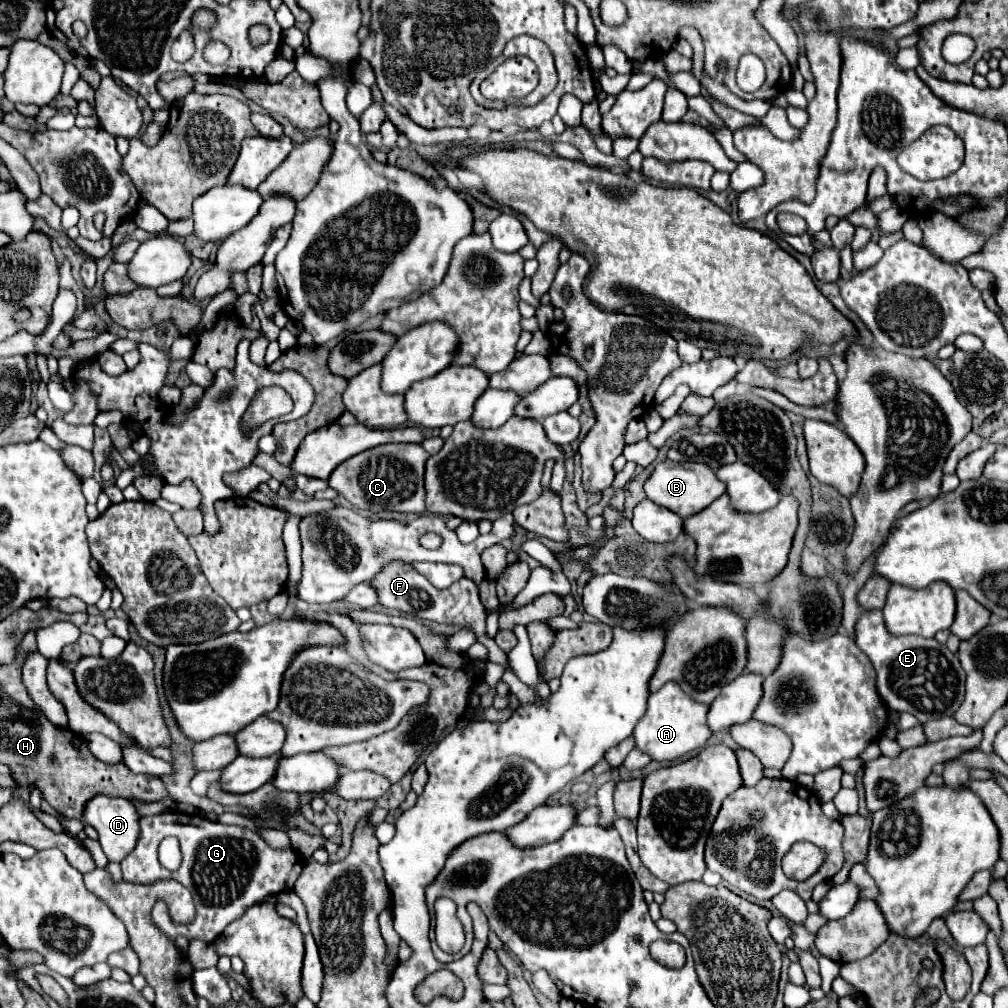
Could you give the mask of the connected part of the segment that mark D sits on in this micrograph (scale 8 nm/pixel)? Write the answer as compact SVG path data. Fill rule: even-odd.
M98 795L86 803L84 823L98 831L102 851L110 861L120 863L140 837L140 815L130 799Z

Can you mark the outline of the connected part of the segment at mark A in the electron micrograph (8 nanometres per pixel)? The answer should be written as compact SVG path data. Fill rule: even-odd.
M666 683L660 691L648 697L648 709L640 723L634 729L636 747L646 751L656 761L672 761L686 753L704 747L712 737L712 731L706 723L708 705L696 703L692 697L684 695L678 683Z

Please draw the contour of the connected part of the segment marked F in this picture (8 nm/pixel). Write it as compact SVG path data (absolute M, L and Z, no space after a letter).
M392 561L370 583L372 583L372 587L376 587L380 605L384 605L388 609L396 609L396 611L402 611L402 613L418 617L418 619L428 619L428 621L436 621L436 623L450 623L450 625L462 625L462 627L474 629L478 641L488 647L490 661L506 665L506 653L492 639L486 637L484 605L480 603L476 583L472 583L470 579L462 577L460 581L452 583L448 589L436 589L428 579L424 579L424 575L414 571L414 567L410 563Z

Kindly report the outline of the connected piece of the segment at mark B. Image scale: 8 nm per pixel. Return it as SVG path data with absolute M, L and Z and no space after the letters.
M669 459L656 465L654 473L644 483L644 489L646 489L646 495L648 495L650 501L654 501L660 507L666 507L666 509L674 511L682 519L700 513L716 497L720 497L726 491L724 483L714 475L714 471L710 467L704 467L704 463L694 463L694 461L688 461L688 463L672 463Z

